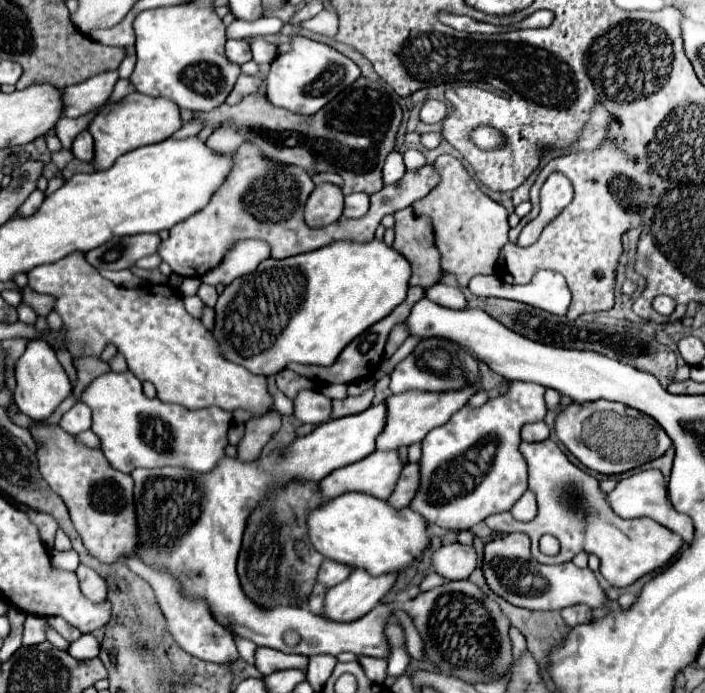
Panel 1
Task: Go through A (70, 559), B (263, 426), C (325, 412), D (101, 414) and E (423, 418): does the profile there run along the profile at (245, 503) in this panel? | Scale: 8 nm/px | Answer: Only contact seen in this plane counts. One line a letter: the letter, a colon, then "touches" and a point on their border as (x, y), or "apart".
A: apart
B: touches (246, 460)
C: touches (323, 423)
D: touches (179, 466)
E: touches (383, 425)

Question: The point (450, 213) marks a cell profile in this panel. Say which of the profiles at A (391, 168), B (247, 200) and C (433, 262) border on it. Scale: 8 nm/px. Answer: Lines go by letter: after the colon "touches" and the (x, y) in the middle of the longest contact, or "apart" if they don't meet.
A: apart
B: touches (432, 188)
C: touches (432, 236)

